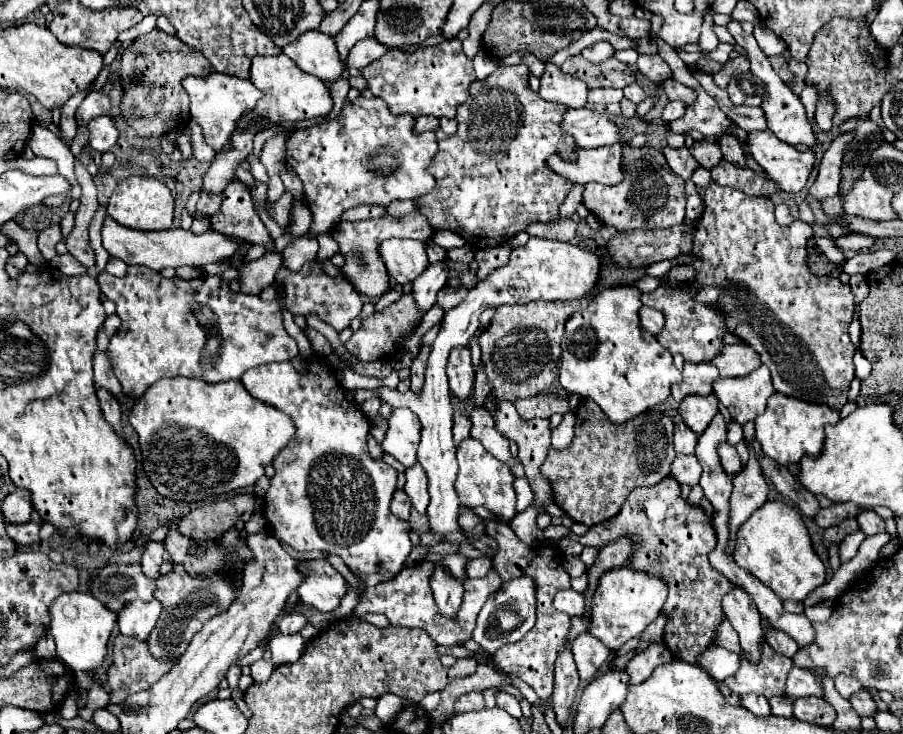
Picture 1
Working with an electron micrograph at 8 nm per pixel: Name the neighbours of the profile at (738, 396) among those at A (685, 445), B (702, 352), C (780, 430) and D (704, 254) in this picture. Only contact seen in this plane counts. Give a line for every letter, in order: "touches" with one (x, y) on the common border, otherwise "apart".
A: apart
B: apart
C: touches (765, 406)
D: touches (771, 376)

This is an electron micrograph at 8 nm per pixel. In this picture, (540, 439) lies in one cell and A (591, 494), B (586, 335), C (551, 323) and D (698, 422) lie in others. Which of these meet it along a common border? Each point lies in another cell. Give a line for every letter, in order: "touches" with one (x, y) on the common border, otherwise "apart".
A: touches (545, 475)
B: apart
C: touches (505, 399)
D: apart

